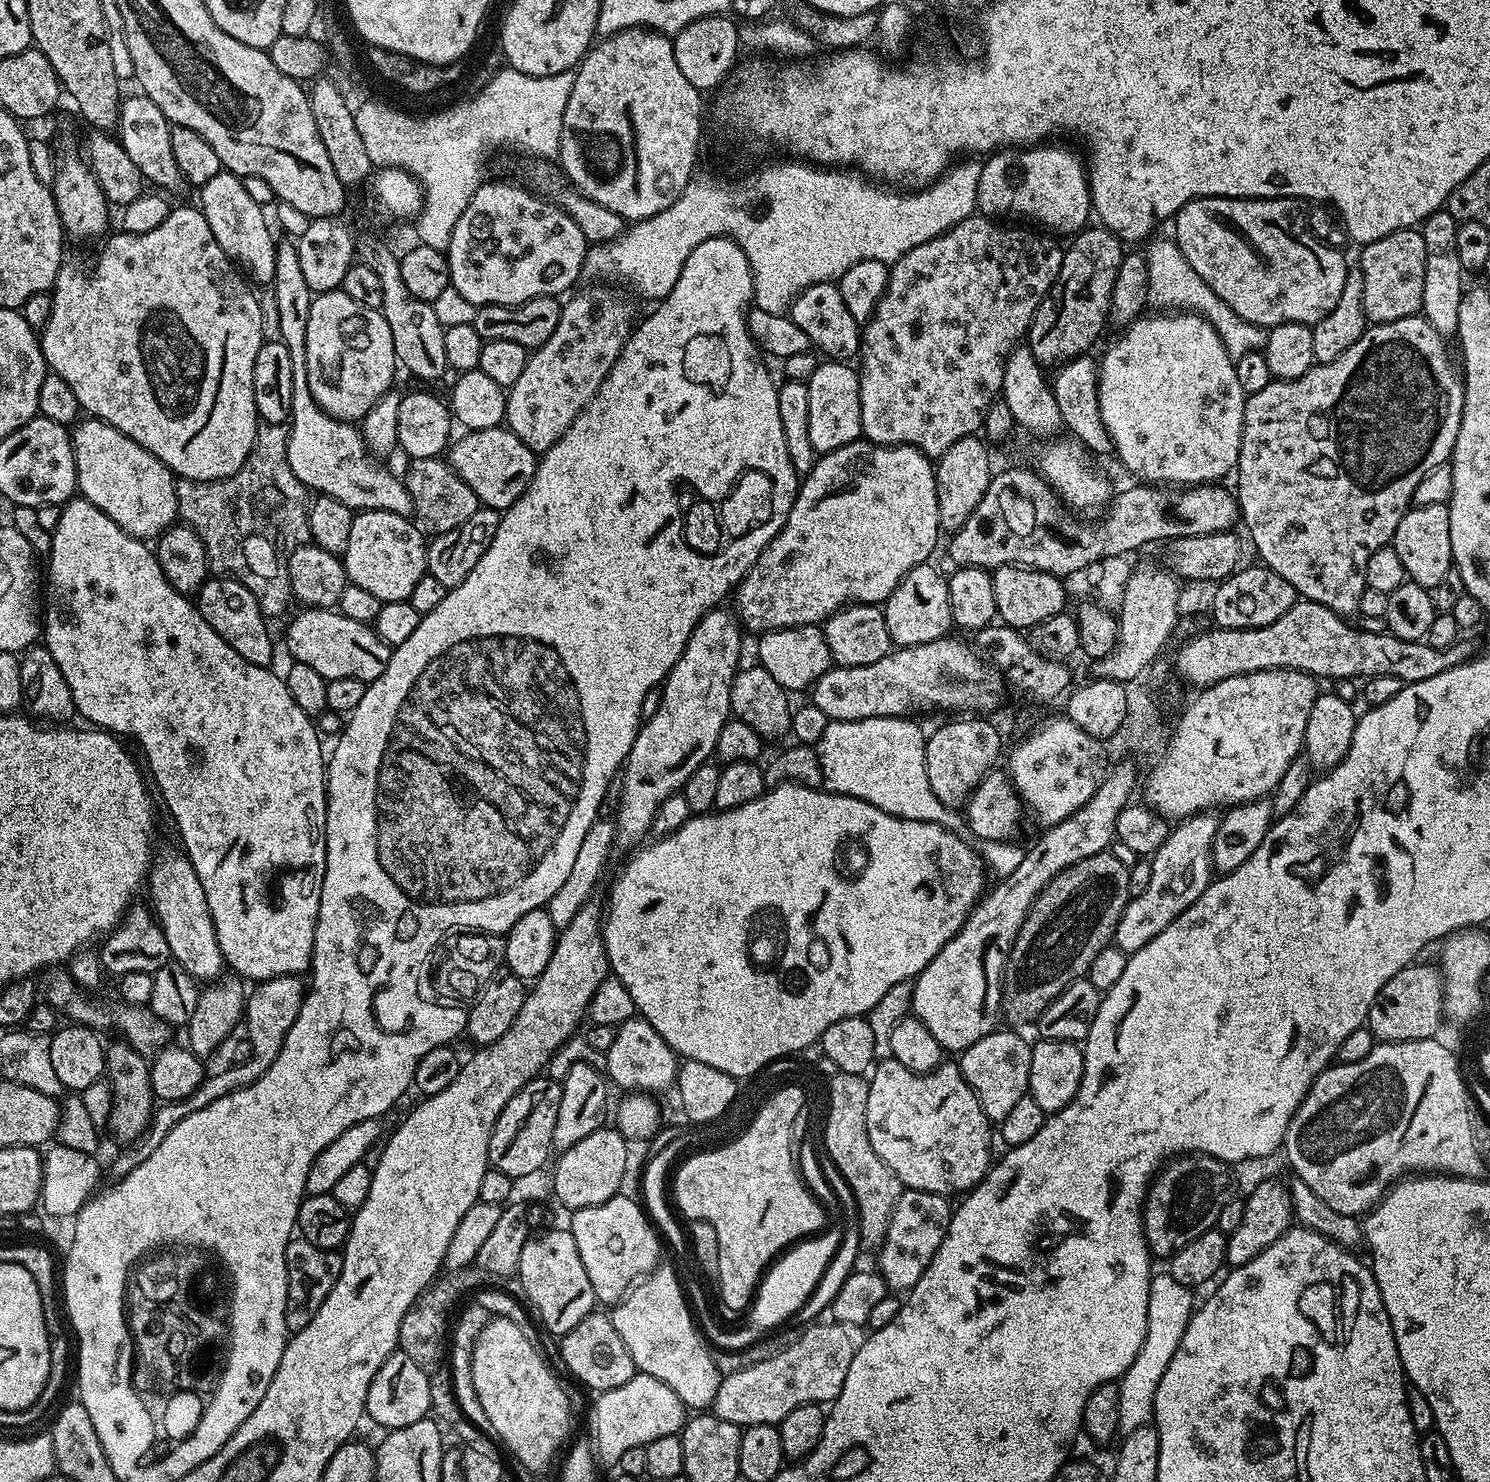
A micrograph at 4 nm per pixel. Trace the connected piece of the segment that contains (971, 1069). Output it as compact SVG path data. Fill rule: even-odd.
M997 1030L978 1038L978 1042L974 1042L974 1046L959 1053L960 1072L974 1090L989 1121L1004 1120L1006 1114L1010 1114L1011 1108L1023 1096L1029 1095L1031 1057L1032 1044L1029 1041L1024 1041L1016 1032L1003 1032L1003 1030Z

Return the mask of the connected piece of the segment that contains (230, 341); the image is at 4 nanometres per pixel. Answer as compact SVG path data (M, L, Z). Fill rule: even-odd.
M173 207L166 222L154 226L154 230L146 234L123 230L117 233L117 236L109 235L103 241L105 244L96 256L96 265L89 272L84 272L83 266L72 259L58 270L58 278L50 293L50 318L38 332L47 371L66 378L70 390L74 390L74 398L78 398L81 409L89 417L105 420L110 426L122 430L122 434L134 438L138 446L150 450L150 454L157 456L177 477L201 482L230 478L239 468L243 468L256 441L258 417L254 402L254 358L258 358L258 350L266 343L262 336L262 312L259 310L257 293L250 287L241 269L222 250L222 246L218 246L218 241L214 239L214 234L210 234L210 226L199 207Z

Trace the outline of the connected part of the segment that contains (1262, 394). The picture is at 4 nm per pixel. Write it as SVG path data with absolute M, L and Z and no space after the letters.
M1421 314L1398 318L1394 322L1372 324L1365 328L1362 338L1342 354L1342 358L1334 358L1334 362L1314 363L1301 377L1293 380L1273 379L1262 390L1251 393L1244 401L1244 429L1238 462L1234 469L1236 488L1234 495L1238 505L1238 516L1242 528L1248 531L1256 552L1261 556L1263 567L1274 570L1290 586L1296 588L1297 597L1313 600L1330 610L1334 610L1345 618L1355 617L1359 613L1359 600L1365 588L1366 562L1370 562L1370 554L1374 550L1391 545L1394 530L1398 530L1398 522L1402 522L1404 513L1412 504L1414 489L1418 482L1430 474L1438 466L1449 463L1454 450L1454 442L1458 438L1458 426L1462 422L1462 406L1464 405L1464 378L1461 369L1452 361L1448 353L1449 341L1441 336L1438 330Z

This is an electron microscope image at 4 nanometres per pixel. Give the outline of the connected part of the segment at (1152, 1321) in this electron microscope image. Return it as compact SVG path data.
M1171 1274L1153 1275L1146 1310L1146 1338L1142 1342L1142 1350L1138 1350L1138 1358L1130 1362L1130 1366L1118 1381L1121 1433L1127 1434L1149 1427L1153 1419L1154 1394L1158 1394L1158 1382L1162 1382L1162 1374L1166 1374L1166 1366L1170 1366L1170 1358L1174 1358L1174 1350L1178 1350L1178 1342L1182 1342L1182 1334L1194 1311L1192 1296L1193 1289L1182 1286L1182 1282L1174 1282Z

